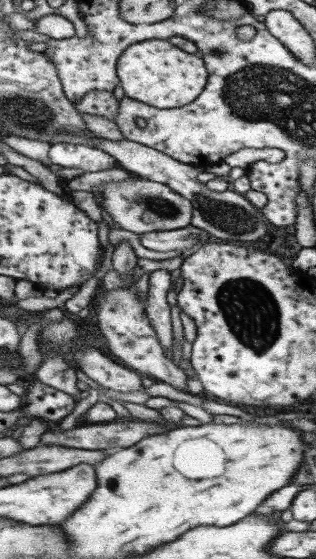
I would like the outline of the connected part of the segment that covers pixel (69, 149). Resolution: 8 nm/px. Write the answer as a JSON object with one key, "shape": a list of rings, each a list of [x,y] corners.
{"shape":[[[64,142],[50,145],[48,158],[52,164],[64,168],[78,168],[84,172],[98,172],[119,166],[116,158],[102,149]]]}

